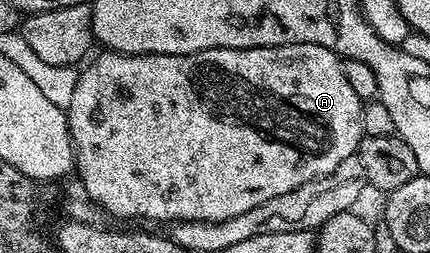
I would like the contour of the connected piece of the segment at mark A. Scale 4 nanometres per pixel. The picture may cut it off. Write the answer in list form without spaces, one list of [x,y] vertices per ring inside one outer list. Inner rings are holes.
[[[294,43],[293,45],[281,45],[280,47],[242,47],[241,49],[222,47],[221,49],[201,49],[201,53],[185,53],[184,55],[166,55],[165,53],[157,53],[156,55],[120,55],[118,51],[107,51],[102,54],[97,56],[95,60],[92,58],[86,64],[88,67],[82,68],[79,71],[77,89],[73,89],[73,101],[65,110],[67,112],[67,124],[71,130],[71,140],[75,142],[77,175],[83,178],[83,187],[87,190],[84,191],[86,198],[90,199],[93,203],[99,204],[106,214],[108,211],[109,214],[116,215],[119,219],[152,219],[153,222],[164,223],[164,225],[178,223],[179,221],[205,221],[206,223],[229,221],[229,217],[238,217],[240,213],[246,213],[247,210],[261,205],[261,201],[269,201],[281,193],[289,193],[289,189],[297,189],[297,185],[305,185],[311,179],[320,179],[329,173],[333,173],[333,169],[337,169],[337,165],[341,165],[341,161],[352,158],[358,152],[359,143],[364,137],[364,100],[359,99],[357,93],[349,85],[349,80],[343,68],[344,60],[336,55],[335,52],[330,51],[329,48],[322,47],[321,45]]]

